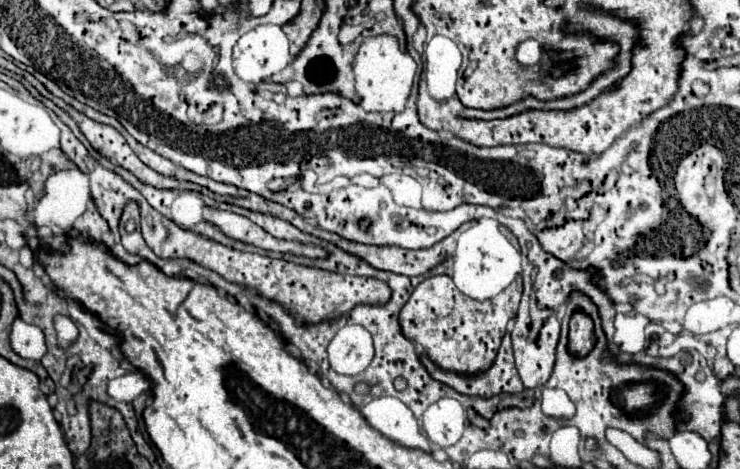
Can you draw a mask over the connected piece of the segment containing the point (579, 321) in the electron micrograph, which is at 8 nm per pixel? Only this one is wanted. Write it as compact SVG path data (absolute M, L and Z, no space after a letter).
M574 314L570 320L570 352L576 356L586 356L594 346L592 320L584 314Z

